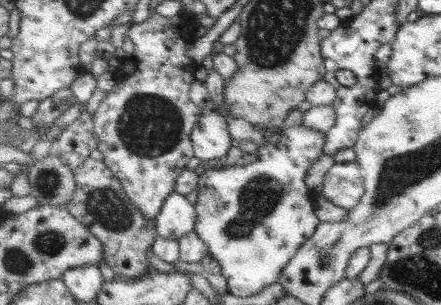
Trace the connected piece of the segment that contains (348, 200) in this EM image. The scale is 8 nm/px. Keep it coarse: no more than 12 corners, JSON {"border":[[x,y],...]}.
{"border":[[353,162],[334,163],[319,194],[351,209],[363,194],[362,173]]}

